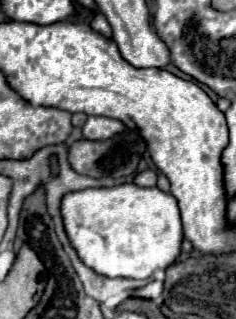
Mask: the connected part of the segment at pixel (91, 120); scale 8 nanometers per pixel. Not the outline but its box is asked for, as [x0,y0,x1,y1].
[83,116,125,140]

